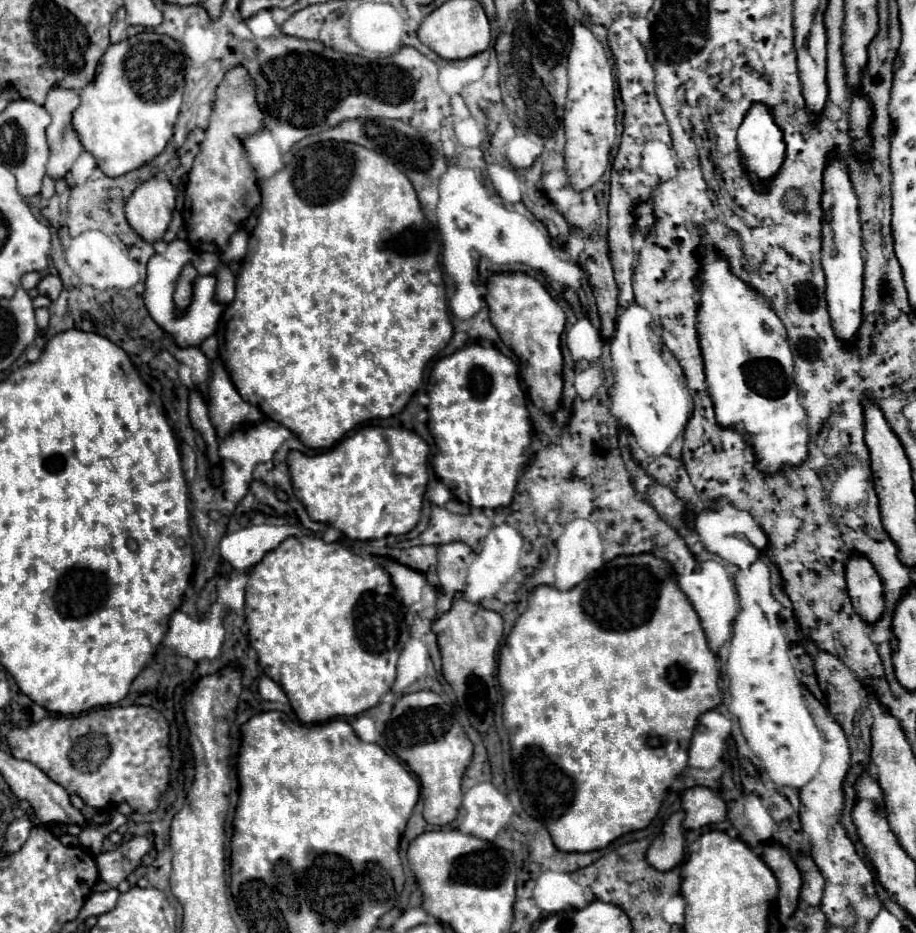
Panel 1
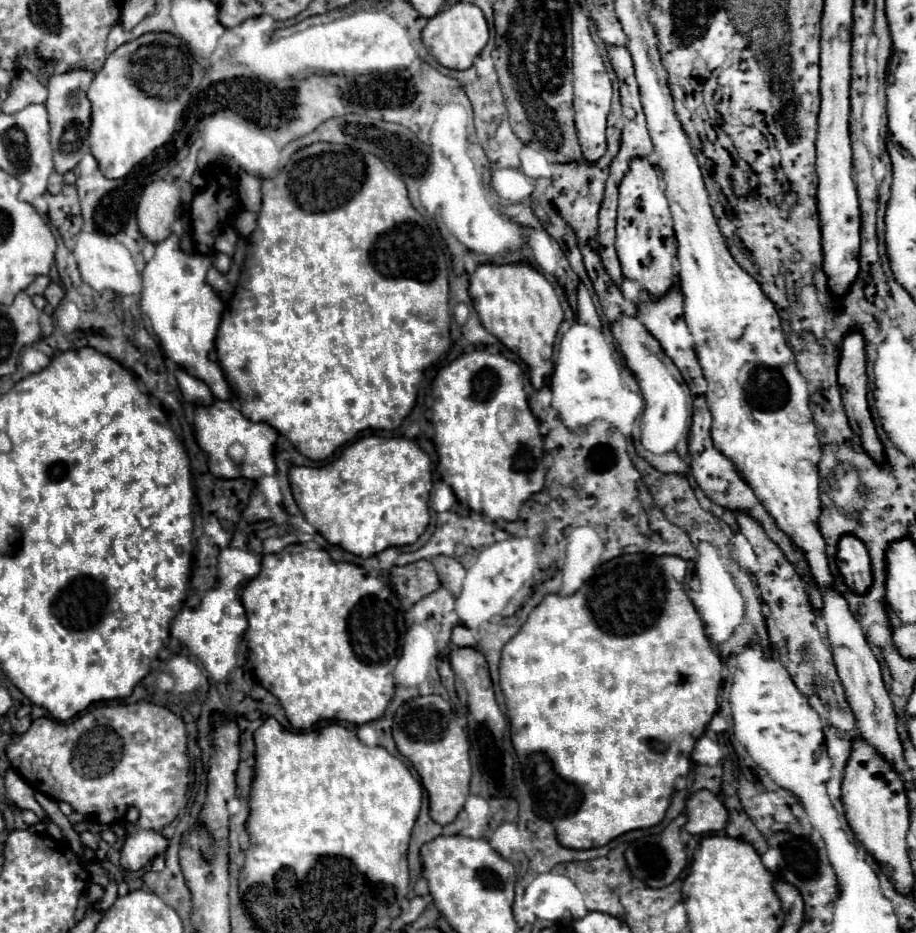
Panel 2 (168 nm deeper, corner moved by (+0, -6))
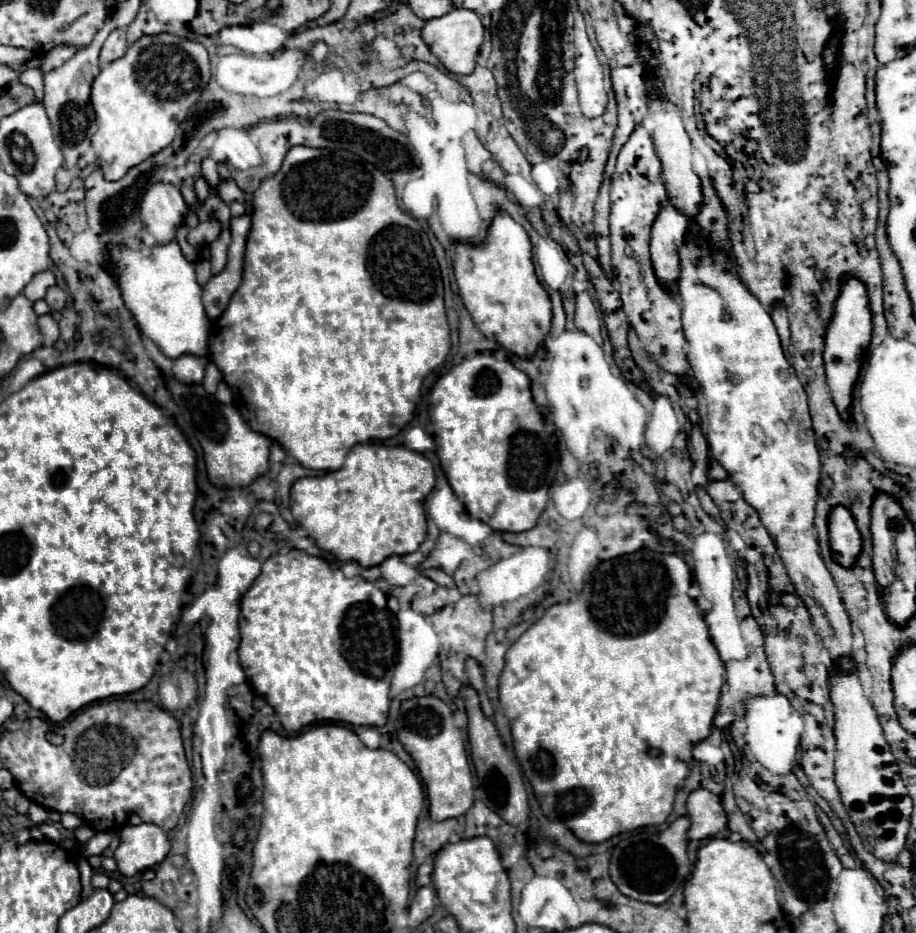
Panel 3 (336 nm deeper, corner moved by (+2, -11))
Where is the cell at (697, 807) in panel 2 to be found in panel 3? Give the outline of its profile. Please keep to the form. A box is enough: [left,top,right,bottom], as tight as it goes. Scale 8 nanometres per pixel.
[687,787,727,839]

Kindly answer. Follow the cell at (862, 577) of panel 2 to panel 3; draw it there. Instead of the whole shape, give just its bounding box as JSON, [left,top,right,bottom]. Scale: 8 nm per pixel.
[827,505,861,567]

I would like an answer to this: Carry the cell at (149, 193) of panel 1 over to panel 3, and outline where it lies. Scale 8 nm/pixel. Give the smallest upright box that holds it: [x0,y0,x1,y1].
[141,183,187,243]

